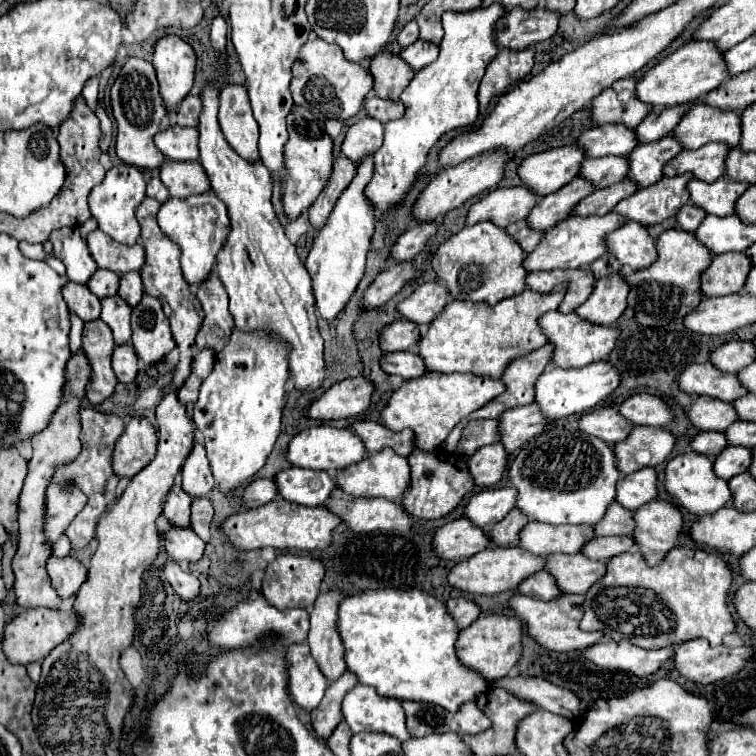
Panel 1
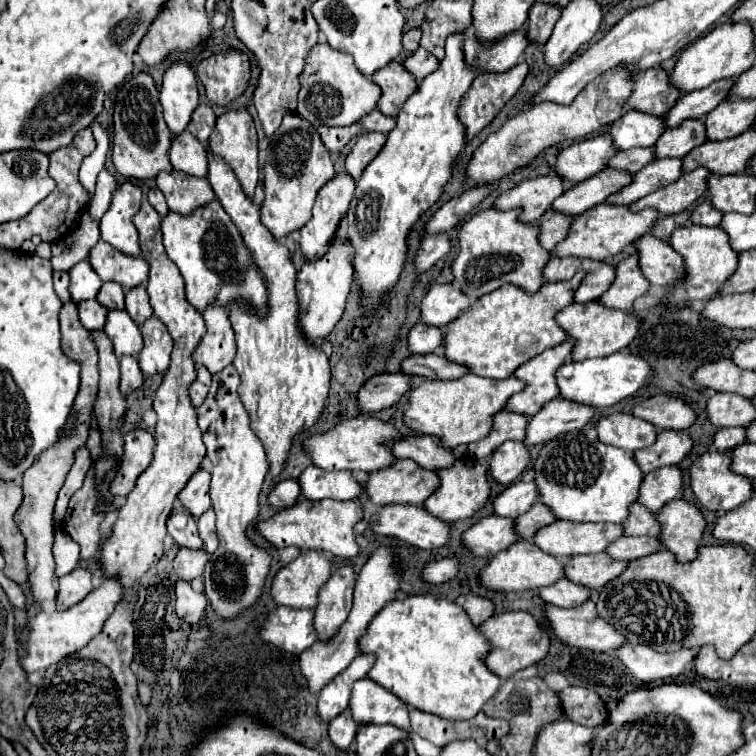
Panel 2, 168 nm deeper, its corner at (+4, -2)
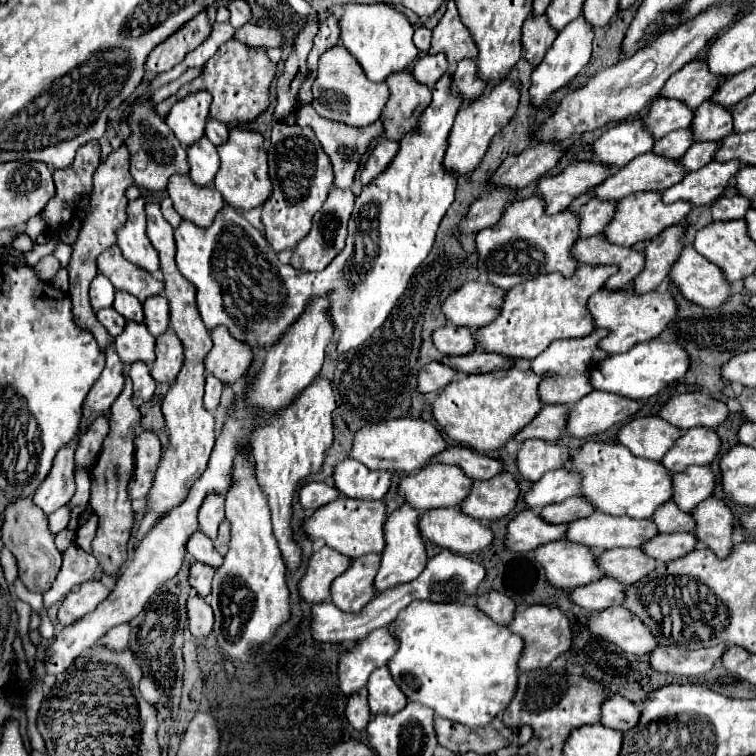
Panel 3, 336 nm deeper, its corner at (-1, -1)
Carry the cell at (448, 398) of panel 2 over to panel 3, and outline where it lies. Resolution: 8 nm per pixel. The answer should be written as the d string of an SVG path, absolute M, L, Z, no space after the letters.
M501 369L483 375L461 373L445 391L437 393L431 403L431 413L437 425L453 441L471 447L475 451L495 451L503 447L521 427L525 427L533 415L543 407L537 395L539 377L531 369Z

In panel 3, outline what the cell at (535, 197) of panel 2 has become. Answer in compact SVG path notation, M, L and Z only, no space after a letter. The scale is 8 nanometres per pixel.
M573 163L557 175L541 177L537 181L537 197L545 199L545 213L555 215L567 209L567 205L581 193L593 189L609 177L611 169L601 163Z

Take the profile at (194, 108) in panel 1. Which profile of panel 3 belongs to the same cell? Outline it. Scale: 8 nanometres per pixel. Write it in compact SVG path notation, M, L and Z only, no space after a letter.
M209 117L209 119L207 119L207 125L205 125L205 137L207 137L211 143L221 145L221 143L227 141L227 137L229 137L229 129L227 129L225 123L221 123L221 121Z

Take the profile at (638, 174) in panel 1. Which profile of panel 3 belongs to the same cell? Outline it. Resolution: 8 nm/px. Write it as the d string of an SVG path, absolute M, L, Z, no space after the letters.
M711 101L701 103L701 107L695 109L691 131L693 141L719 141L727 137L733 131L733 119L729 109Z

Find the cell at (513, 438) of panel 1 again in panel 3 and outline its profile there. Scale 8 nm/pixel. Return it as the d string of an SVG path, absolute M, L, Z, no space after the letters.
M591 391L581 397L577 405L567 409L567 419L563 433L571 437L589 437L595 433L605 433L613 425L621 425L627 417L639 411L641 403L625 399L615 393Z

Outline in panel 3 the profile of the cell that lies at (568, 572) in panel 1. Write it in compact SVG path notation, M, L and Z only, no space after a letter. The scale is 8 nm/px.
M607 549L597 557L597 565L605 577L631 585L653 571L655 559L649 563L649 557L641 549Z

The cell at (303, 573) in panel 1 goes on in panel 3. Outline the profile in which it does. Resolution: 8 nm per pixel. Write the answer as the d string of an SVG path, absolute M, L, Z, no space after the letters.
M323 547L311 555L305 575L297 583L297 591L307 603L323 603L329 599L329 587L349 567L349 557L331 547Z

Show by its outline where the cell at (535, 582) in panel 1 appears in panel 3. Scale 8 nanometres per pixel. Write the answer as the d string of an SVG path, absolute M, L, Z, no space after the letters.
M601 577L599 581L571 589L569 597L573 603L587 611L603 611L621 603L623 585L611 577Z

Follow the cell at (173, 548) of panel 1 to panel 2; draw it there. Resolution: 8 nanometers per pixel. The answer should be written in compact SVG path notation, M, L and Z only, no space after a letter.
M182 548L176 558L174 558L174 570L178 574L180 580L186 580L186 582L192 582L194 578L202 576L204 572L204 566L206 566L206 554L204 550L200 552L192 552L192 550L186 550Z

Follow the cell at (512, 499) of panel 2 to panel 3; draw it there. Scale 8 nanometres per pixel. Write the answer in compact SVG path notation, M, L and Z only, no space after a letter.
M555 469L545 473L531 489L523 495L523 503L531 511L539 511L549 503L559 503L561 499L575 497L579 493L579 477L569 469Z

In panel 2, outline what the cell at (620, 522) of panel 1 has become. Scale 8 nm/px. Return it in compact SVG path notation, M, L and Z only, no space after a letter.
M638 502L632 504L632 512L624 522L624 534L626 536L644 536L644 534L660 536L660 532L662 528L660 528L660 522L656 520L656 514Z

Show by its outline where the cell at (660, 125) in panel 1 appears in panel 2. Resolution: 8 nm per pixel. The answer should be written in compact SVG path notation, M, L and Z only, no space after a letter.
M736 78L718 80L716 84L710 84L704 90L682 94L680 100L676 102L676 106L672 108L672 112L666 114L668 126L680 124L686 118L704 118L710 110L714 110L722 100L728 98L734 82L736 82Z

